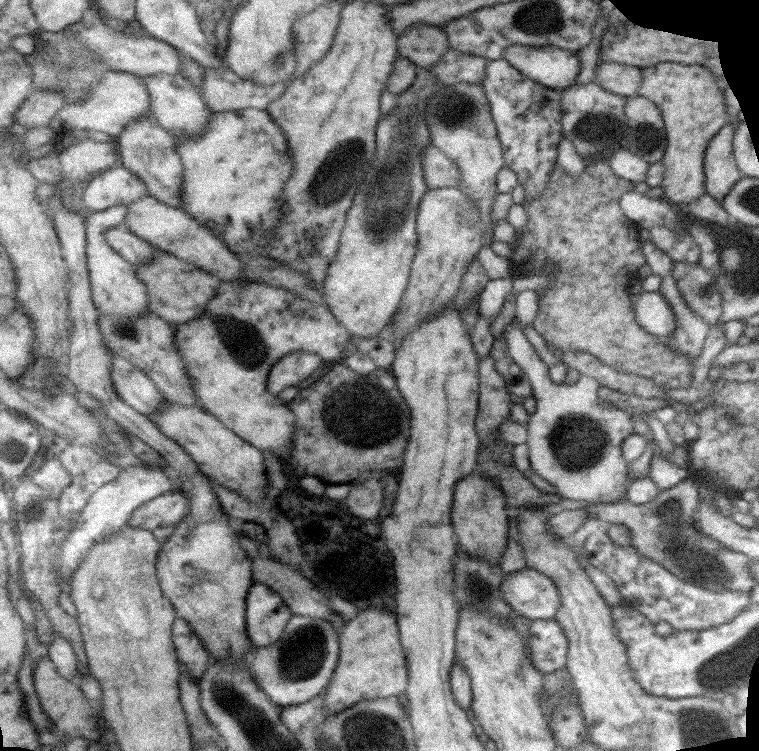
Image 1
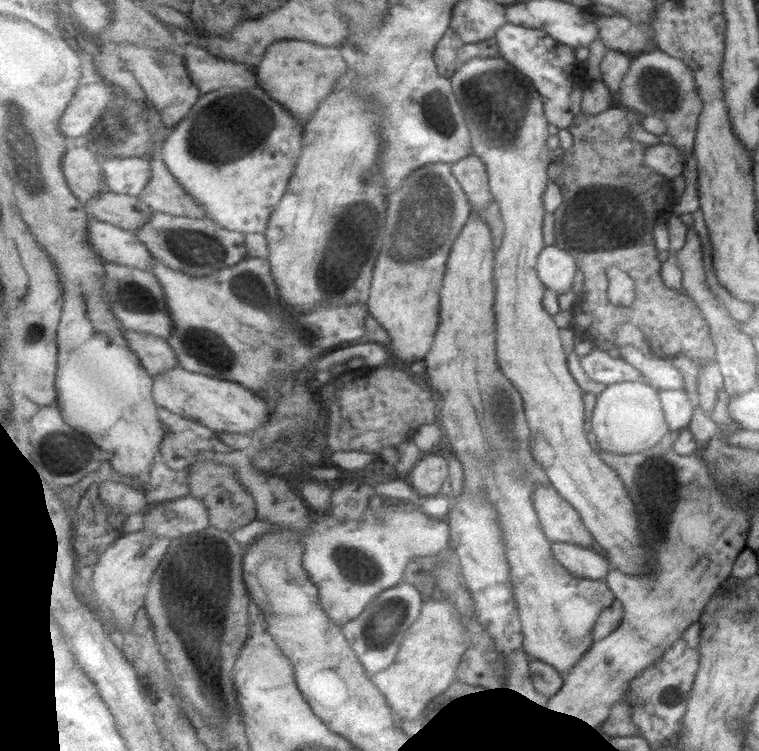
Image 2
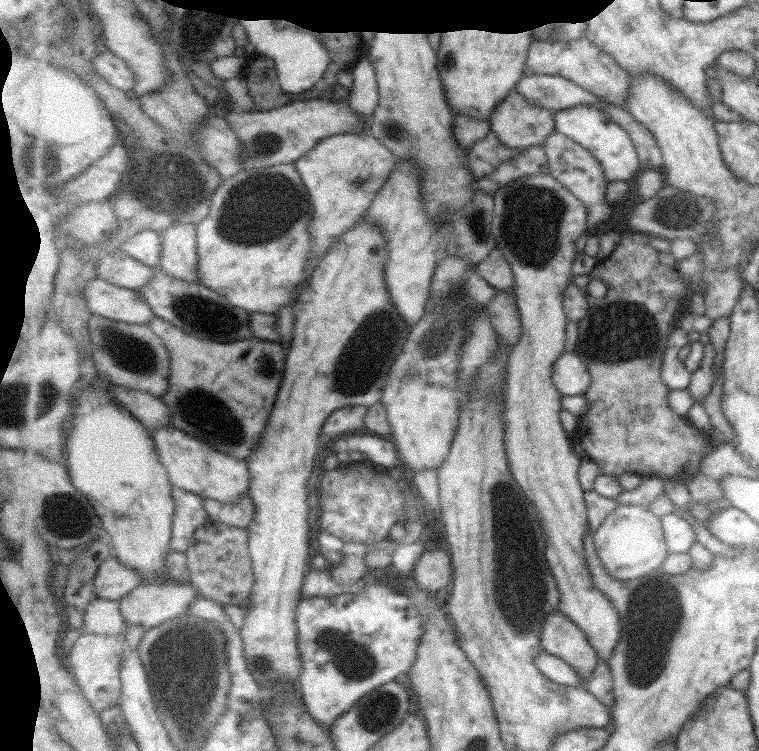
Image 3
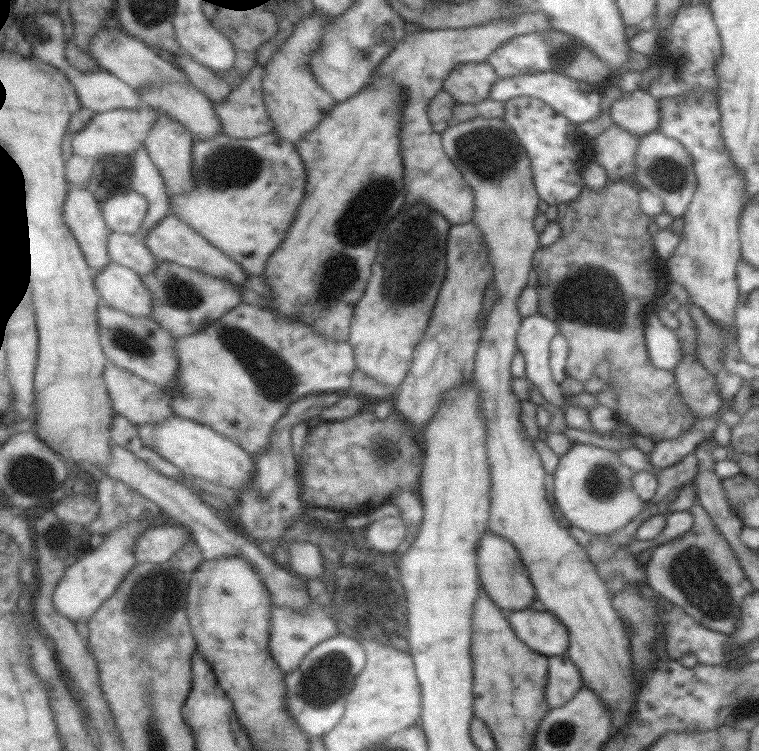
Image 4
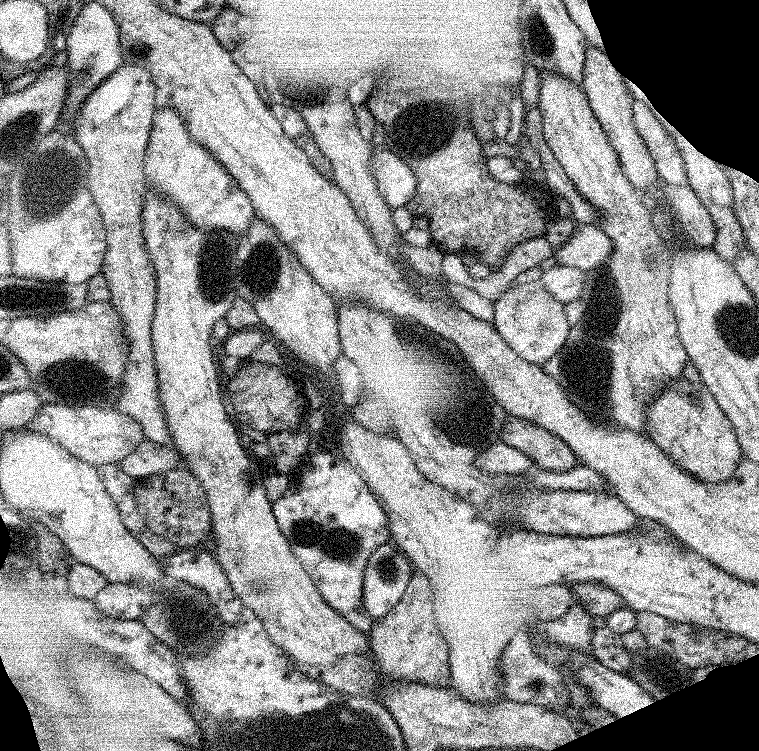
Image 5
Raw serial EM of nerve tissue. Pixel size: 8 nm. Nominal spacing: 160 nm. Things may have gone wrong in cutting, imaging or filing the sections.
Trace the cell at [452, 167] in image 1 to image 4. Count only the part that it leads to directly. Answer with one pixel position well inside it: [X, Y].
[421, 62]

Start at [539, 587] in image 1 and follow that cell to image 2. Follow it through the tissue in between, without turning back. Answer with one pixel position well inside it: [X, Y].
[584, 562]

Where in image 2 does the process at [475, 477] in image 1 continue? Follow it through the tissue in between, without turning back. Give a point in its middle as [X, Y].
[561, 521]

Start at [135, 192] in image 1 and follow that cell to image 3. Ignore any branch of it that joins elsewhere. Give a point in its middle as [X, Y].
[147, 247]

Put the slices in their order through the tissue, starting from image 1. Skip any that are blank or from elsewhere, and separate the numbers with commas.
1, 4, 2, 3, 5

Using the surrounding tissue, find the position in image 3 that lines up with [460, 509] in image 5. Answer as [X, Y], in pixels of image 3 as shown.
[475, 685]

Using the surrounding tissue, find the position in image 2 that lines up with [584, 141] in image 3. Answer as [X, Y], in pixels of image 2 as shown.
[538, 29]

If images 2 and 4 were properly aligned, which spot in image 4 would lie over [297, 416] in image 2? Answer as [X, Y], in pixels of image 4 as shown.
[260, 460]

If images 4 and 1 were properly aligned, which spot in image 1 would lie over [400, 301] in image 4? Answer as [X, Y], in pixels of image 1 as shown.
[370, 267]

